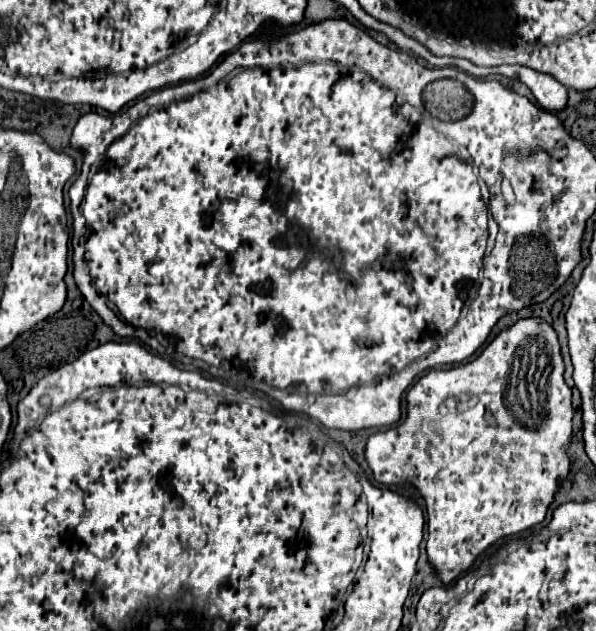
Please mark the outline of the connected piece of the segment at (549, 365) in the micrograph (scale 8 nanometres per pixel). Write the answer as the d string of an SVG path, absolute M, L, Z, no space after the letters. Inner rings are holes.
M520 318L512 326L504 328L484 350L478 358L468 362L466 366L456 366L450 370L430 370L424 374L408 392L406 396L406 420L402 424L390 426L386 430L374 432L366 440L364 458L374 474L374 480L384 486L402 486L410 484L418 490L418 494L424 498L426 512L428 512L428 562L436 570L436 576L442 584L450 584L458 574L468 570L476 558L486 552L492 544L496 544L500 538L520 534L536 524L540 524L546 518L546 508L552 504L560 484L568 478L570 472L570 456L568 456L568 444L572 440L572 392L564 380L564 358L560 354L560 342L556 330L544 320L544 318Z

